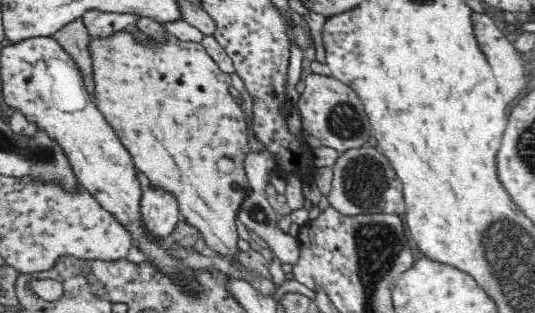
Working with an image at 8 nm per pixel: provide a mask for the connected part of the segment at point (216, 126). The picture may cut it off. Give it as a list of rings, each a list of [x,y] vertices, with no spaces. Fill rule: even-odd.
[[[124,30],[114,33],[111,37],[105,39],[92,38],[88,50],[90,51],[93,62],[93,75],[95,80],[94,99],[103,117],[109,122],[109,125],[115,130],[117,137],[120,138],[123,145],[128,149],[136,169],[147,175],[151,185],[160,187],[174,194],[178,201],[180,218],[197,228],[197,230],[203,234],[207,242],[207,247],[215,250],[222,256],[234,259],[235,255],[240,251],[237,248],[239,237],[237,236],[237,227],[235,225],[238,217],[237,209],[241,207],[245,195],[247,195],[251,189],[251,186],[249,186],[247,182],[247,177],[245,176],[245,170],[243,170],[243,159],[245,159],[245,155],[249,153],[249,139],[247,139],[247,137],[249,137],[250,130],[249,127],[247,127],[247,121],[245,121],[245,115],[241,109],[240,102],[233,97],[233,95],[229,94],[229,85],[231,83],[229,75],[219,69],[217,63],[207,54],[203,45],[195,42],[179,41],[177,36],[173,36],[173,34],[169,33],[167,37],[167,43],[164,45],[157,42],[156,44],[150,44],[148,46],[136,43],[131,34]],[[223,157],[229,157],[229,159],[235,163],[235,167],[233,167],[231,173],[223,173],[223,171],[217,167],[217,165],[219,165],[219,159],[223,159]]]

